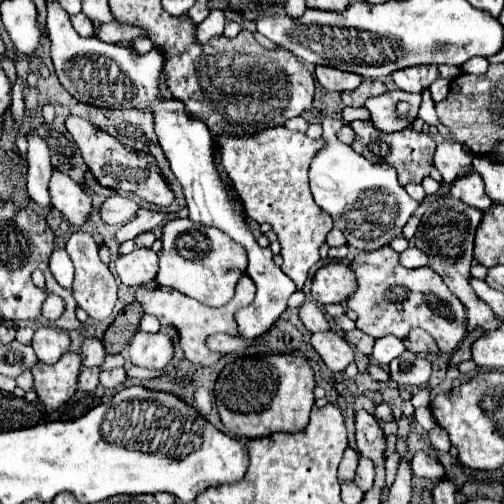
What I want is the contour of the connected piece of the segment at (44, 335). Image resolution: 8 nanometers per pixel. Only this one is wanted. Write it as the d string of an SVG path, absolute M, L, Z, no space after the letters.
M39 326L33 336L33 350L41 362L55 364L69 350L69 342L69 332Z

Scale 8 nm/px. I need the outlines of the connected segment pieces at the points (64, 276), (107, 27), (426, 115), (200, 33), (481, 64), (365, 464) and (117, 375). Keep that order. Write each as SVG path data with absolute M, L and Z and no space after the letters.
M55 250L51 254L49 268L51 268L51 274L55 276L55 280L63 288L71 288L71 282L73 282L73 264L71 264L71 258L65 254L65 250Z
M109 22L109 24L101 24L99 30L95 30L95 36L105 42L131 44L135 38L145 36L145 30L139 26L129 26L129 24L121 24L121 22Z
M425 88L421 92L423 96L423 102L421 102L421 108L419 108L419 118L423 118L427 124L435 124L437 126L437 116L435 116L435 102L431 98L431 92L429 88Z
M213 10L213 12L207 16L207 20L197 26L197 36L195 36L195 40L197 40L199 44L205 44L205 42L209 42L211 38L221 36L221 34L223 34L223 26L225 26L225 16L223 16L223 12L221 12L221 10Z
M471 58L465 66L461 66L461 70L469 72L469 74L475 74L475 76L481 76L481 74L487 72L487 66L489 66L487 58Z
M359 456L359 468L357 468L357 478L355 478L355 484L357 484L361 490L371 490L373 480L375 480L375 470L373 470L373 464L369 462L369 458Z
M111 370L111 372L101 372L101 378L99 378L99 384L103 388L119 388L127 382L127 374L123 370Z

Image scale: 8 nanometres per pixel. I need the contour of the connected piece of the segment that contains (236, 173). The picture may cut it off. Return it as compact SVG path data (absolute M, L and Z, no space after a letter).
M275 126L275 128L265 128L259 130L257 134L245 134L245 136L235 136L235 134L221 134L219 136L219 152L221 152L221 164L227 172L227 176L231 178L235 190L239 192L241 200L245 202L245 212L251 220L263 224L269 222L273 226L273 230L279 236L279 244L281 244L281 256L283 256L283 264L281 270L295 282L295 286L301 290L307 274L311 270L313 264L319 262L319 248L325 242L325 236L331 232L333 228L333 218L329 218L329 214L325 214L311 196L309 190L309 162L313 160L313 154L317 154L317 150L321 150L323 140L311 140L307 134L303 132L291 132L285 126Z

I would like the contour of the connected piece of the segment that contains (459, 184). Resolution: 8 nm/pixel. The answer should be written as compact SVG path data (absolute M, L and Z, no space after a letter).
M477 172L469 174L469 176L461 176L453 182L451 188L451 196L457 200L463 200L467 206L473 206L477 210L487 210L493 202L489 200L489 196L485 194L485 186L483 180Z

